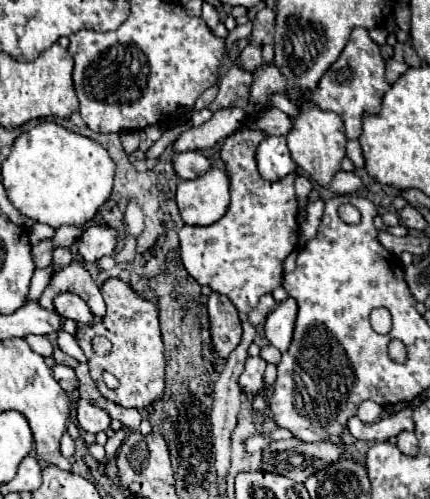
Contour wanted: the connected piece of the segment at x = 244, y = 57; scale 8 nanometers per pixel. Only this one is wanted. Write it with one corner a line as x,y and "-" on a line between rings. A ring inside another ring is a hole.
247,44
241,50
241,66
247,72
255,72
259,64
261,64
261,48
257,48
255,44

